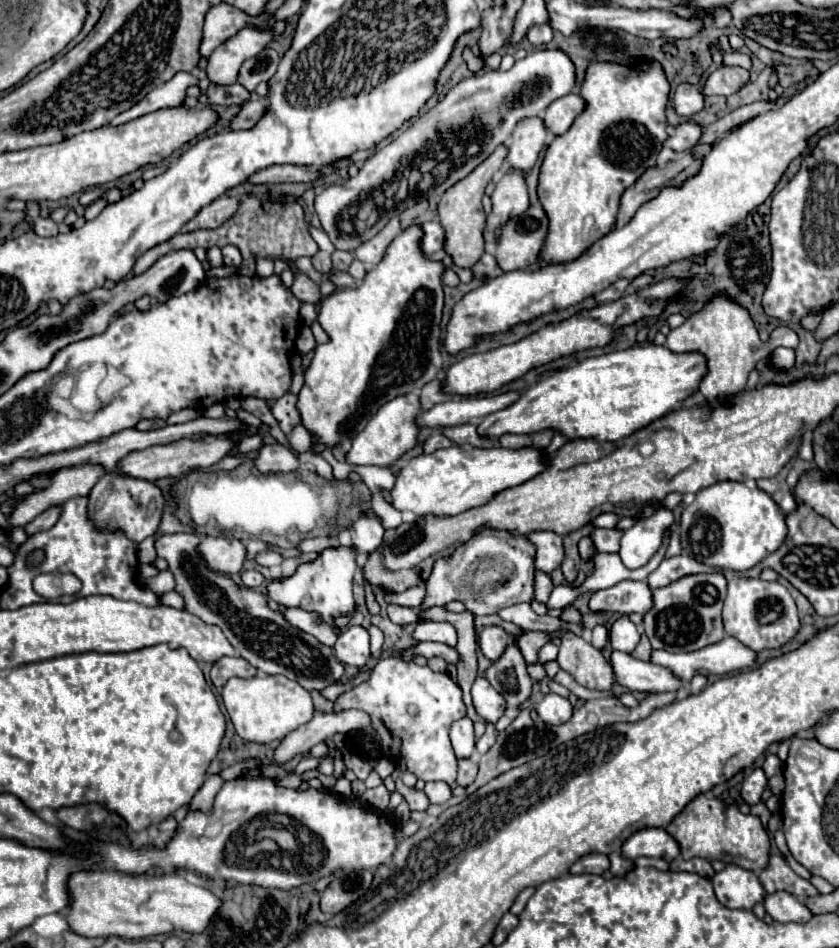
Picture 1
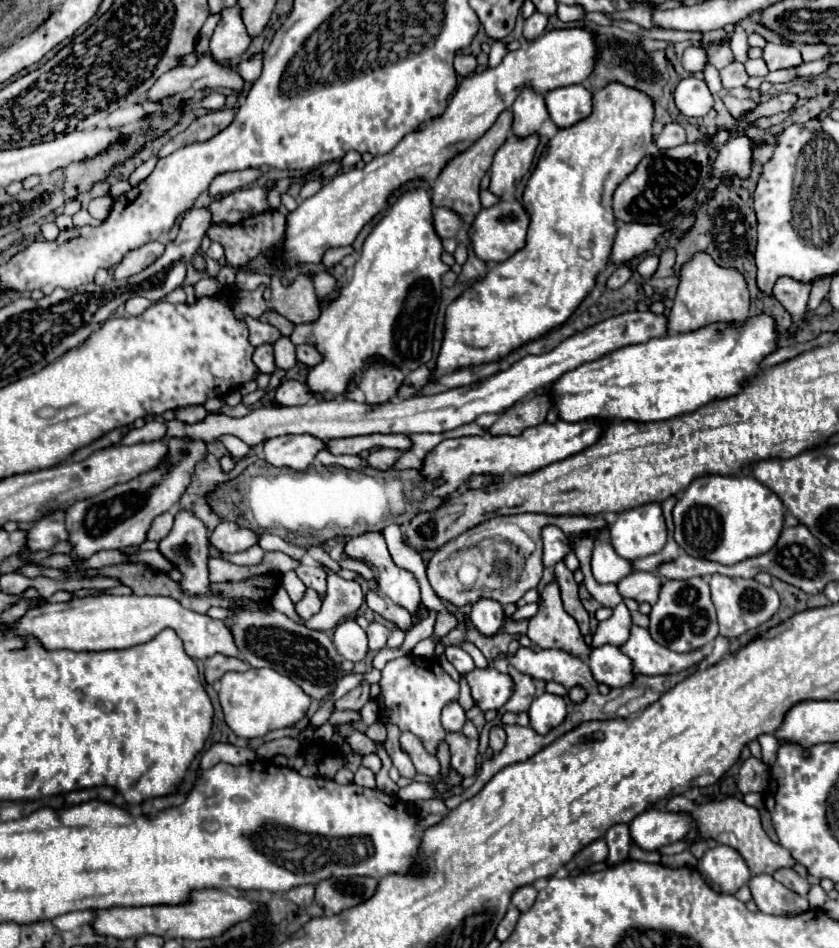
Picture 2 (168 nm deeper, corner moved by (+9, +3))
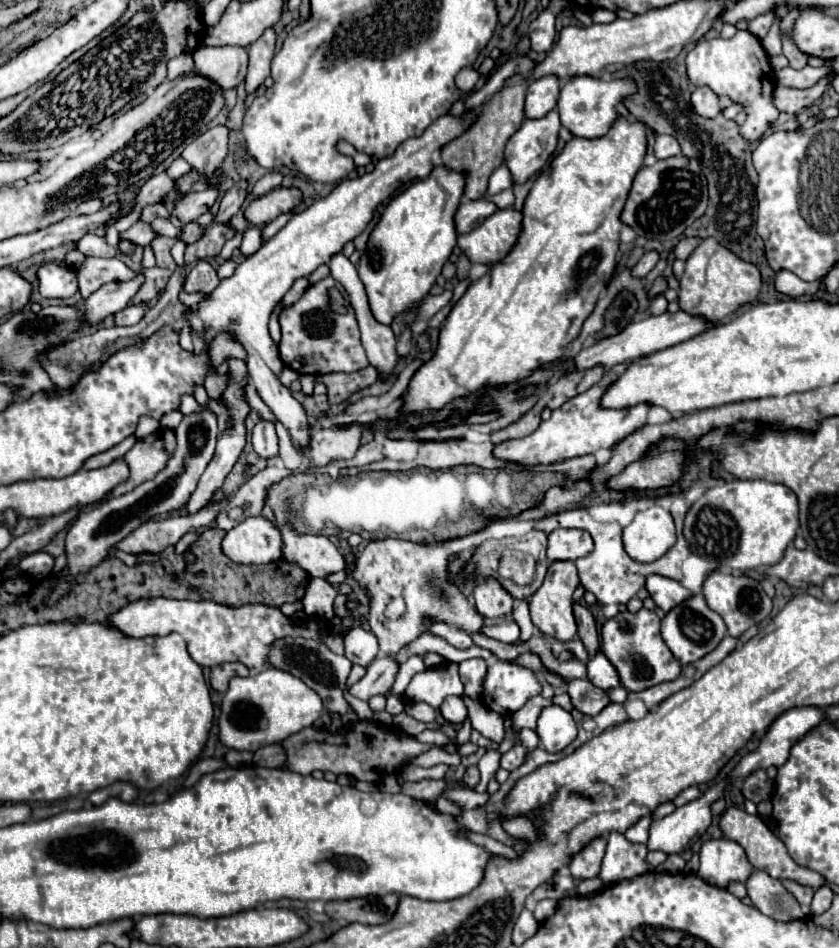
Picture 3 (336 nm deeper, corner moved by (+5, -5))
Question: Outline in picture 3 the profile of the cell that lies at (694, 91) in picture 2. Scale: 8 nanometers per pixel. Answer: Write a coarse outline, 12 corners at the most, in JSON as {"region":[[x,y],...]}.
{"region":[[710,87],[692,93],[692,107],[700,117],[720,113],[718,95]]}

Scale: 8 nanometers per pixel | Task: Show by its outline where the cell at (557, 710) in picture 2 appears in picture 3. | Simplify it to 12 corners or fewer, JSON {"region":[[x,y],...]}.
{"region":[[558,705],[542,709],[536,733],[548,753],[576,739],[578,729]]}

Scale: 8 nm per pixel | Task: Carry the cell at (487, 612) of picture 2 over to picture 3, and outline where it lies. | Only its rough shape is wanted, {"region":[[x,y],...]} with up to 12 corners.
{"region":[[494,577],[476,583],[476,609],[486,619],[512,611],[514,597]]}

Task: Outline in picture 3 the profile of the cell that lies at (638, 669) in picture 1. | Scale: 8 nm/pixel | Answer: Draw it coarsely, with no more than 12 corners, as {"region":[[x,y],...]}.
{"region":[[598,653],[586,663],[588,679],[600,689],[620,685],[616,669]]}

